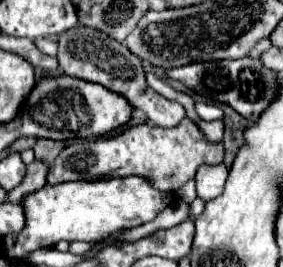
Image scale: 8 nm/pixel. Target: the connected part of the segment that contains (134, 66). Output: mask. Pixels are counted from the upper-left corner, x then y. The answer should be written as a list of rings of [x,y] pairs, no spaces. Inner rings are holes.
[[[78,24],[72,30],[66,30],[64,34],[60,34],[60,38],[58,38],[58,62],[60,62],[60,70],[66,76],[74,76],[74,78],[80,78],[86,82],[102,84],[104,88],[124,96],[126,100],[130,100],[130,104],[134,108],[144,110],[156,126],[172,128],[172,126],[178,126],[186,118],[186,110],[182,104],[160,96],[158,92],[154,92],[146,84],[140,58],[134,56],[124,44],[108,38],[100,30],[92,30],[92,28]]]

